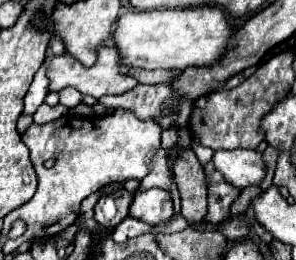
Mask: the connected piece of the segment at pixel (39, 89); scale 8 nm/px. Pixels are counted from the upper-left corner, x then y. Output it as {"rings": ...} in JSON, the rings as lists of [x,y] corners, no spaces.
{"rings":[[[47,60],[45,64],[39,68],[39,72],[33,78],[33,84],[29,88],[29,92],[25,94],[25,108],[23,114],[35,114],[35,110],[43,104],[45,96],[47,96],[47,76],[45,76],[45,68],[47,68]]]}

